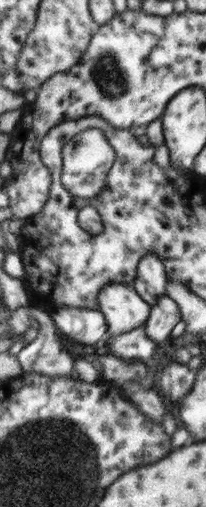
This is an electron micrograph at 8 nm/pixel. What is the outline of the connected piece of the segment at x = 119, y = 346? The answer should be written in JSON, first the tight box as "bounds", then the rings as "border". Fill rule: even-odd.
{"bounds":[107,326,157,362],"border":[[[141,326],[117,338],[109,338],[107,347],[115,356],[121,356],[125,360],[145,362],[155,355],[157,342],[148,337],[146,326]]]}

